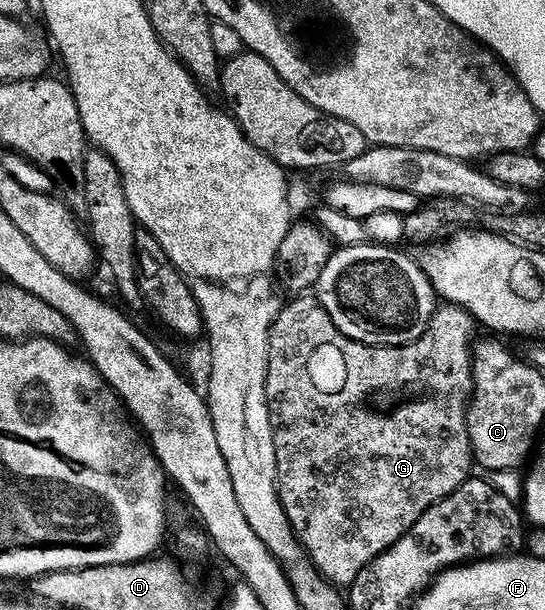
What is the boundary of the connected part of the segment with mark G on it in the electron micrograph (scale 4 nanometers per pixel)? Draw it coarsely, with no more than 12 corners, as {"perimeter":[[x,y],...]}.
{"perimeter":[[278,309],[277,498],[330,584],[470,477],[475,321]]}

